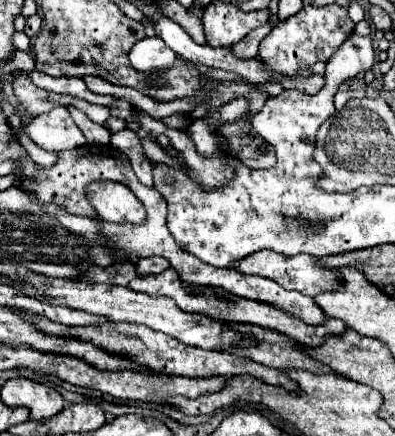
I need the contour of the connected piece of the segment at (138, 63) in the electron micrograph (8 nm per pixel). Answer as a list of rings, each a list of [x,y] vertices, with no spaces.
[[[145,37],[137,41],[129,53],[129,61],[137,71],[157,71],[175,65],[177,55],[159,37]]]

